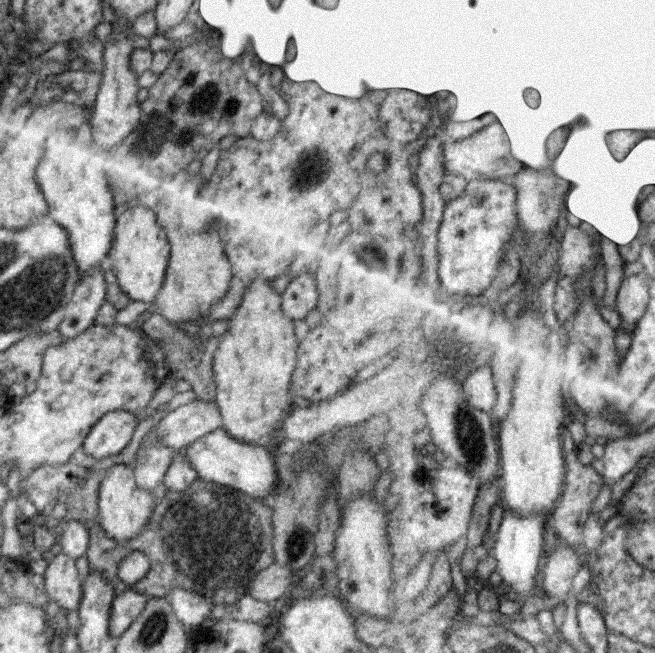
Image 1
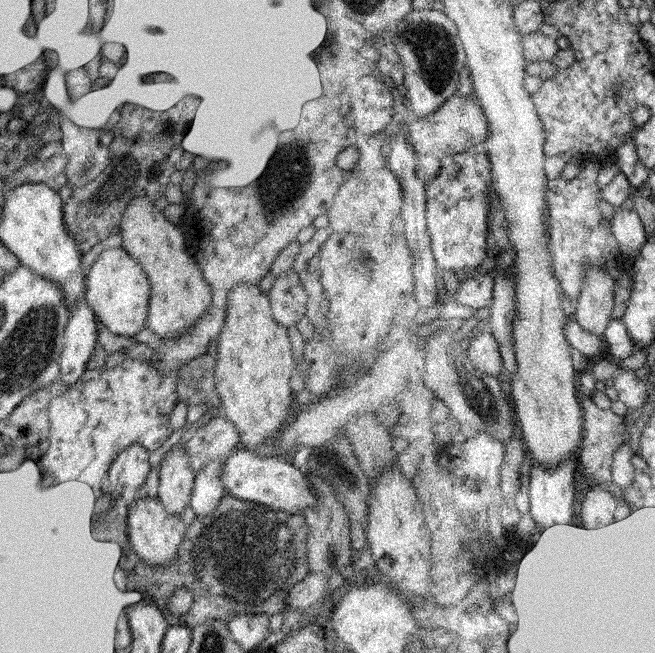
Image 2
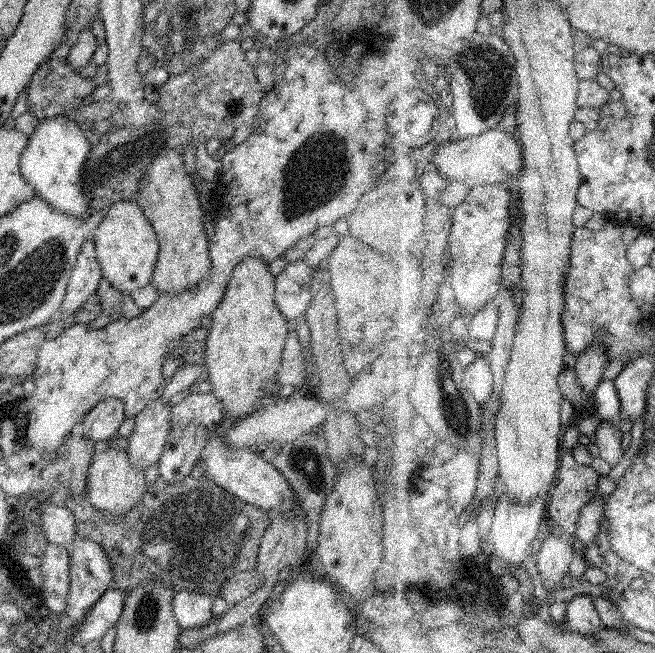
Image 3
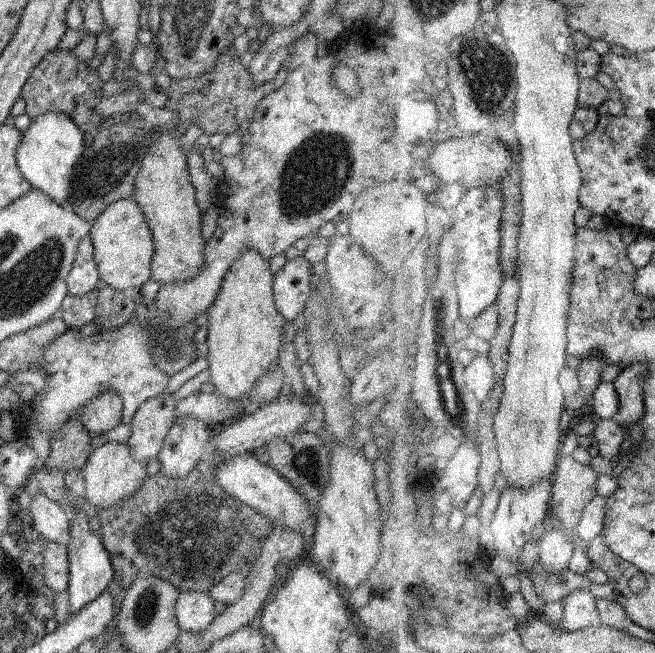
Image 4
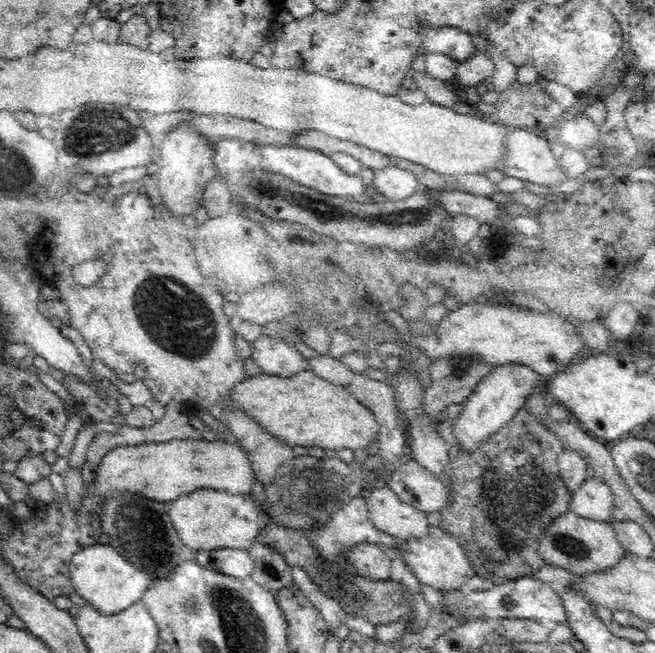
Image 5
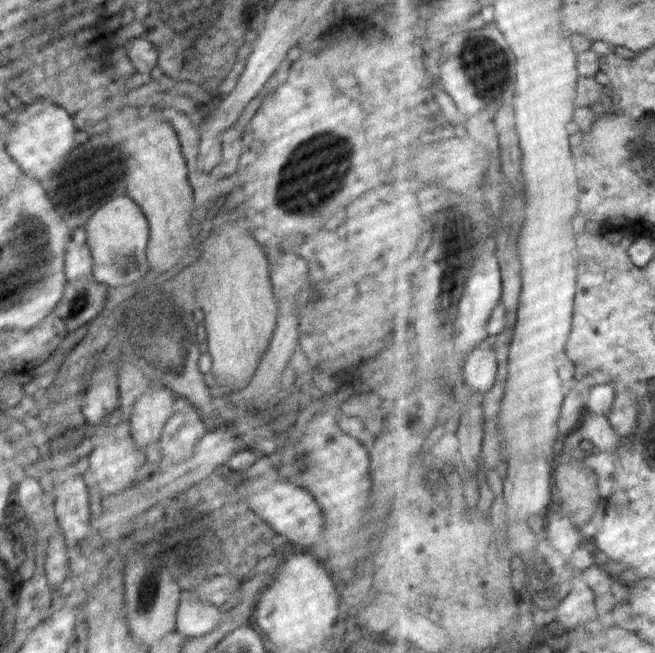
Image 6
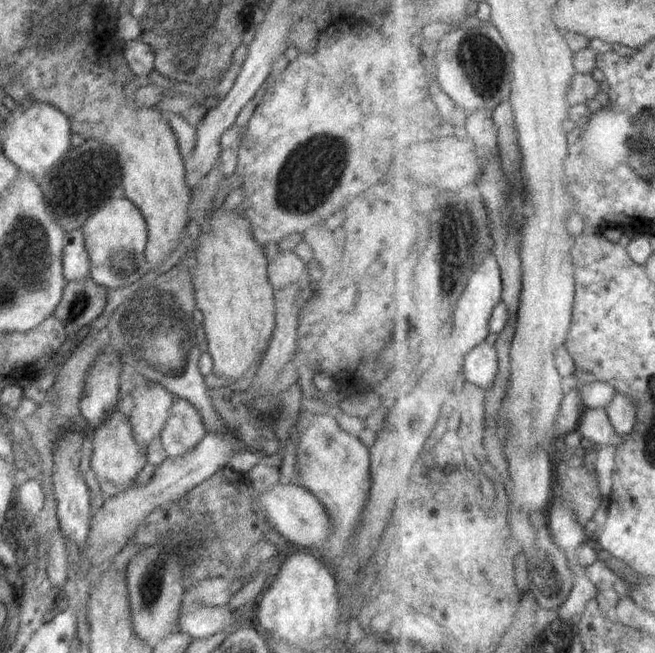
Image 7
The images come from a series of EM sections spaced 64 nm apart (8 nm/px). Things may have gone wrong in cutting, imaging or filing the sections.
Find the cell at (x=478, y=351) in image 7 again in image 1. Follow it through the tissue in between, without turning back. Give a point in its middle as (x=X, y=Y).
(x=481, y=387)

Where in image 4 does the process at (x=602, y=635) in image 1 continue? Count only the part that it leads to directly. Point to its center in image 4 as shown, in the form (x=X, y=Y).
(x=582, y=613)

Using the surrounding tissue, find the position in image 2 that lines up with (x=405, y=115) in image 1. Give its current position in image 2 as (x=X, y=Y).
(x=367, y=104)

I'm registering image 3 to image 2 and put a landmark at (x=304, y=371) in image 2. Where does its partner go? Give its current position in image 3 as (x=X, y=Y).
(x=296, y=365)

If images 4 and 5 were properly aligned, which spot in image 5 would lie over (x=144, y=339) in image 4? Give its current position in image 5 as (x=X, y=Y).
(x=313, y=510)

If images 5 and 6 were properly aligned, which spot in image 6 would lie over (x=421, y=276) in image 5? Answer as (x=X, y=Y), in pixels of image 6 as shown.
(x=391, y=412)

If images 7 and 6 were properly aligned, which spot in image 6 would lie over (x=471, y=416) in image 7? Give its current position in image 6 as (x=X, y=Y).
(x=470, y=418)

